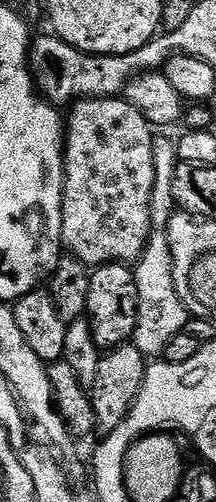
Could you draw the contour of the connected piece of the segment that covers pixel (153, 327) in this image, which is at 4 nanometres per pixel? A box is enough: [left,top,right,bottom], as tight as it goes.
[132,182,188,358]

